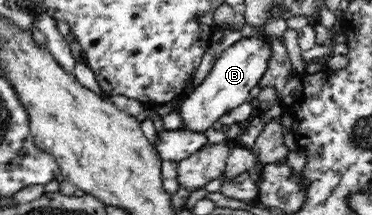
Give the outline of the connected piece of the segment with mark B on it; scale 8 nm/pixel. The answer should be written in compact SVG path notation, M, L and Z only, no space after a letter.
M259 36L245 37L237 44L223 51L221 58L215 61L203 81L181 102L178 108L180 132L185 134L204 134L215 122L231 110L250 101L250 91L258 85L269 60L269 47Z

